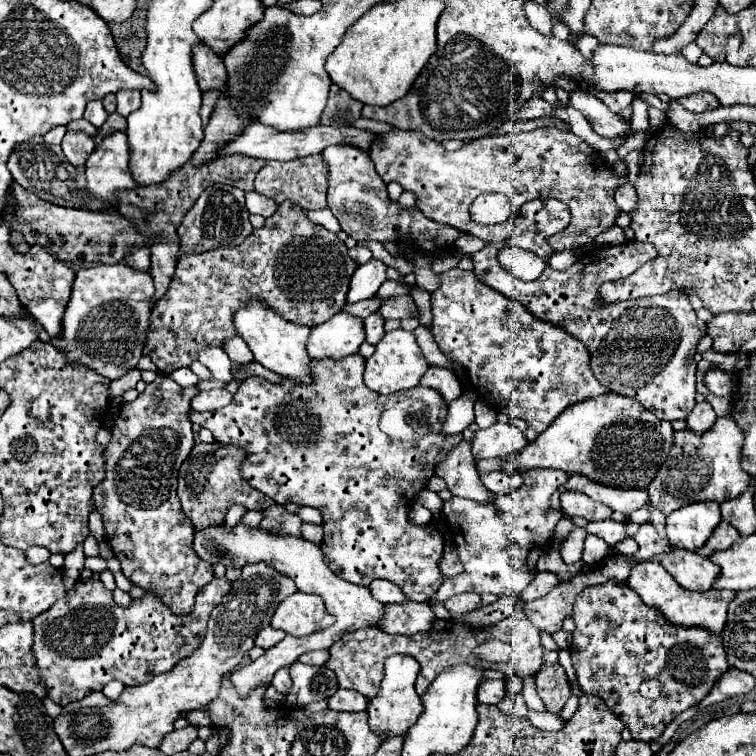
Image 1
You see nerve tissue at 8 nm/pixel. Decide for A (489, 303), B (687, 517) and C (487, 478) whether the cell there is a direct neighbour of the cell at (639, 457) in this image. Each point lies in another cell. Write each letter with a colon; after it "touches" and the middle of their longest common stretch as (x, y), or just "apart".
A: touches (569, 405)
B: apart
C: touches (510, 472)

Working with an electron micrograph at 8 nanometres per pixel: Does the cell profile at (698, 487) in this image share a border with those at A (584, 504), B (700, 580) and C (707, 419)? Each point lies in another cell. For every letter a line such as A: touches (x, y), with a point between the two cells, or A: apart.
A: apart
B: apart
C: touches (703, 431)

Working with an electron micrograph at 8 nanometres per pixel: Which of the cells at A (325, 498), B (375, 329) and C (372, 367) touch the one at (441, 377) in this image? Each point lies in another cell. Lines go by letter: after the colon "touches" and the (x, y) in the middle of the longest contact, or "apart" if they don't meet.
A: touches (436, 391)
B: apart
C: touches (424, 374)

